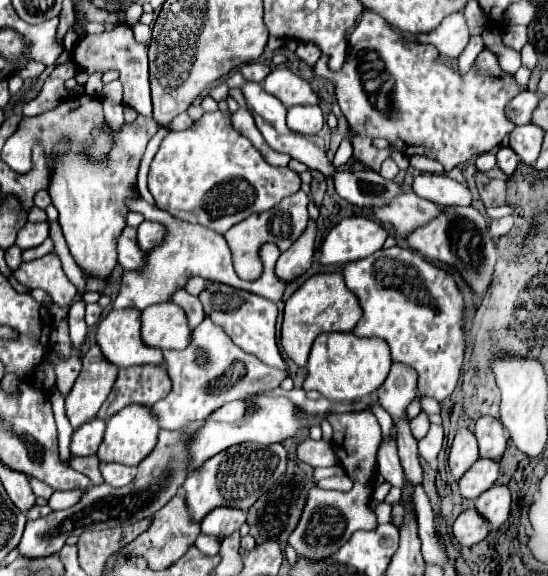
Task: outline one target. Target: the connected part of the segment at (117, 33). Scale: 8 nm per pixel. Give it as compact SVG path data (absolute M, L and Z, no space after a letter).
M126 23L118 24L110 32L100 34L86 34L72 50L72 60L80 70L86 74L94 72L108 72L118 70L120 82L124 86L124 104L132 106L138 114L150 116L152 114L152 100L150 100L150 82L148 82L148 56L146 46L138 44L132 36L132 30Z

